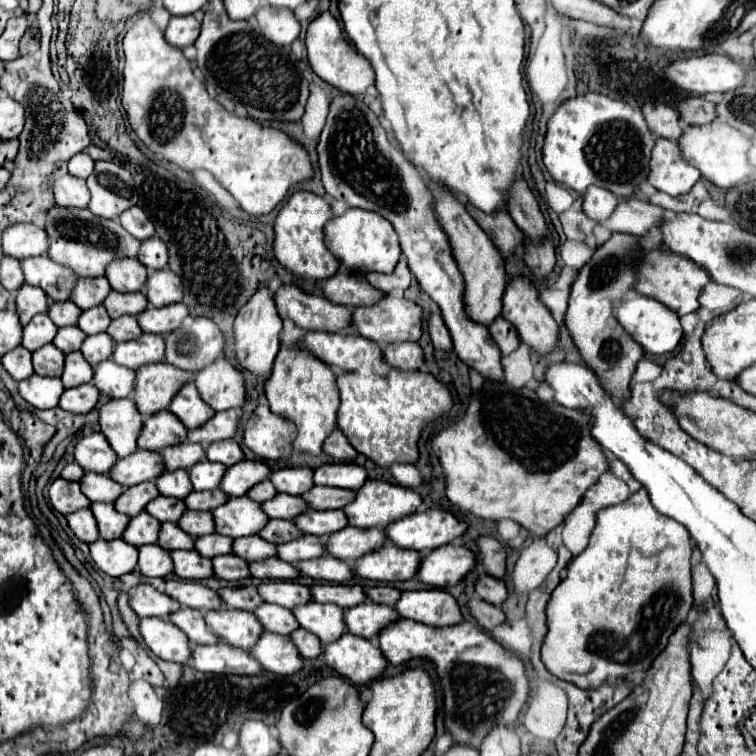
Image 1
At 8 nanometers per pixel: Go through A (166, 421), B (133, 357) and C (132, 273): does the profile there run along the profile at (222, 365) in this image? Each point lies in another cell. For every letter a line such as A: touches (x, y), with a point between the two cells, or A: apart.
A: apart
B: apart
C: apart

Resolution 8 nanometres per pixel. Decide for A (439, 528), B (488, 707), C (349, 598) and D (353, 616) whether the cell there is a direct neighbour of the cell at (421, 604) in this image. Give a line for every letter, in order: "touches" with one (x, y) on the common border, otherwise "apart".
A: apart
B: touches (431, 625)
C: apart
D: touches (397, 612)

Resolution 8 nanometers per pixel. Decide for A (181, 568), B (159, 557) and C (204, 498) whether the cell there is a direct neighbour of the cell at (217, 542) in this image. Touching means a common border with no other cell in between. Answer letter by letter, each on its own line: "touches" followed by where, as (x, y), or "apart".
A: touches (202, 555)
B: apart
C: apart

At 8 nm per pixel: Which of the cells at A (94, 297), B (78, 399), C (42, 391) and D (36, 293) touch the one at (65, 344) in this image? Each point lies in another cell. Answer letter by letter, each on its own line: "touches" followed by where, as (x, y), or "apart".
A: apart
B: apart
C: apart
D: apart

